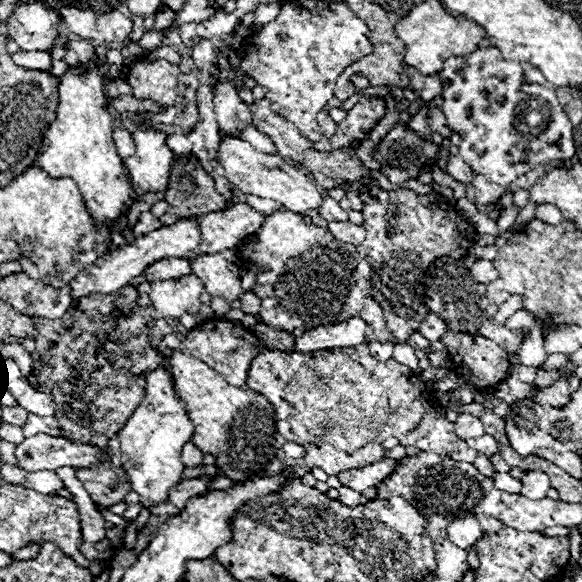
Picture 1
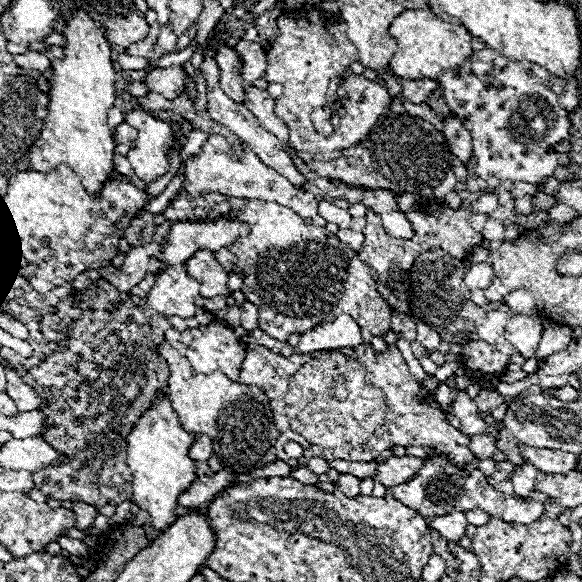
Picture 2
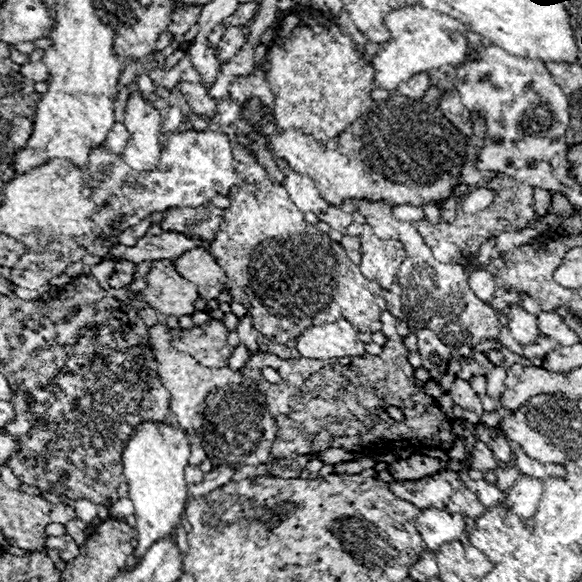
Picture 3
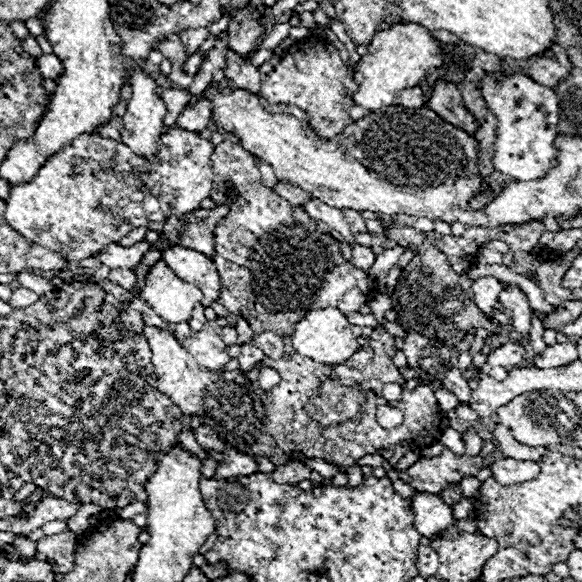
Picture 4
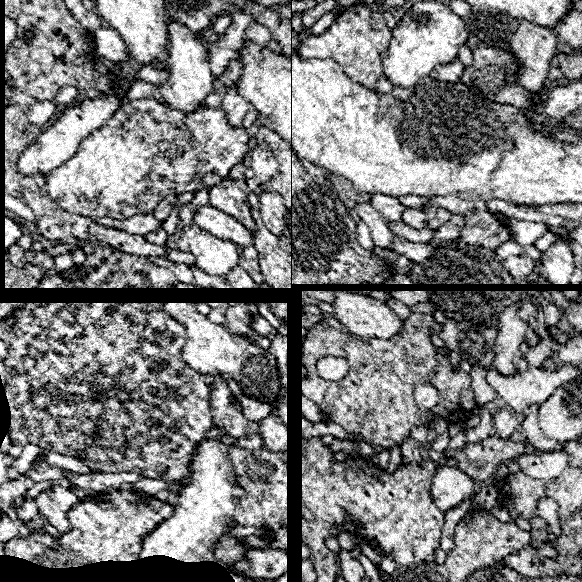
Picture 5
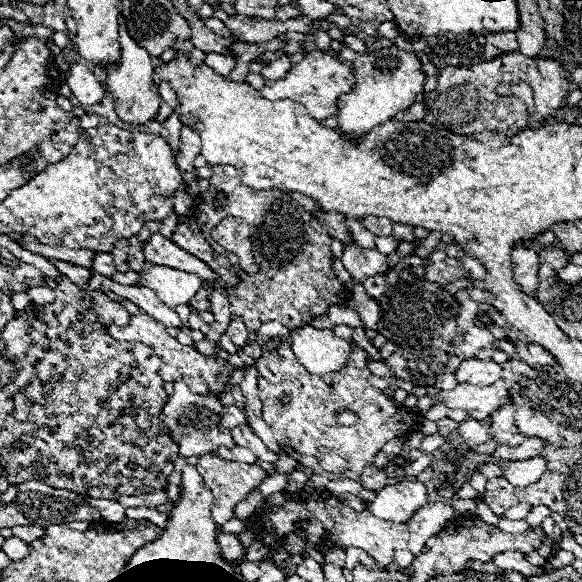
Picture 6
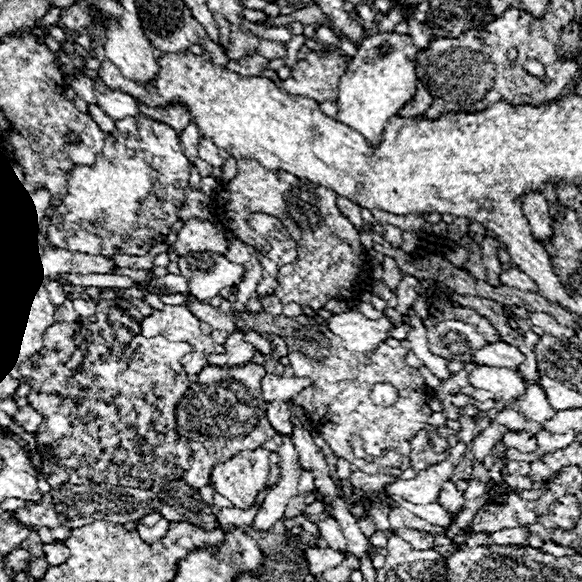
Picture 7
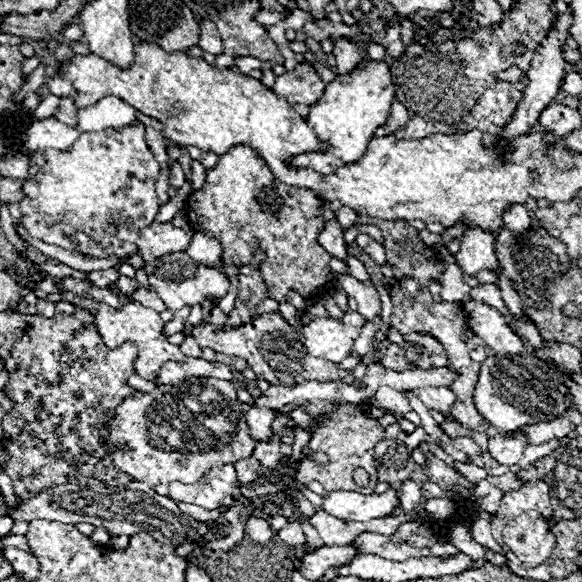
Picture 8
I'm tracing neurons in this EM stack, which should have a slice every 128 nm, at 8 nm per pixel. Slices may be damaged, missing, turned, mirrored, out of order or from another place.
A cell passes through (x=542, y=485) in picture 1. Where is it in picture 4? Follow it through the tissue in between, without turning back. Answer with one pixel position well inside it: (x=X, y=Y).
(x=509, y=472)

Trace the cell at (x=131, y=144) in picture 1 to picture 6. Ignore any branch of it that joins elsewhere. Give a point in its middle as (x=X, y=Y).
(x=89, y=121)

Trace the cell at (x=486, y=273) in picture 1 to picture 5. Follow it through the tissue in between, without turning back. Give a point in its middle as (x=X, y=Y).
(x=520, y=267)

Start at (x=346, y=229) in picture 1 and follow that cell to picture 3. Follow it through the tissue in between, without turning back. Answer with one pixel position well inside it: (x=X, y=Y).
(x=353, y=250)

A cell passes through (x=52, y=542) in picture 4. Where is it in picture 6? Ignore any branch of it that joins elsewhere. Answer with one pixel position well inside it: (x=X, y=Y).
(x=27, y=534)

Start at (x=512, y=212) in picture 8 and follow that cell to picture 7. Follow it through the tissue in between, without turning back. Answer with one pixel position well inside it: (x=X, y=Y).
(x=537, y=210)

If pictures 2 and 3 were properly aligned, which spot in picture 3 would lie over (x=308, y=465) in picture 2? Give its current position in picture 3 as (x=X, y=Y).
(x=300, y=460)

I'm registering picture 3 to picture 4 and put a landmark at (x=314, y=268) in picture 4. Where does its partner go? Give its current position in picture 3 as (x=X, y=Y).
(x=313, y=271)

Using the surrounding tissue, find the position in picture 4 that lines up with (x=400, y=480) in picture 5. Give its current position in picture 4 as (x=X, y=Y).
(x=363, y=502)

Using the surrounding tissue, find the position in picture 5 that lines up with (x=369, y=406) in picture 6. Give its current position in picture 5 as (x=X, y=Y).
(x=416, y=373)

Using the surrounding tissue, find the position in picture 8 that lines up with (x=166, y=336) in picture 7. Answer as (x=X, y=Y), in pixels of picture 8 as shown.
(x=131, y=343)

